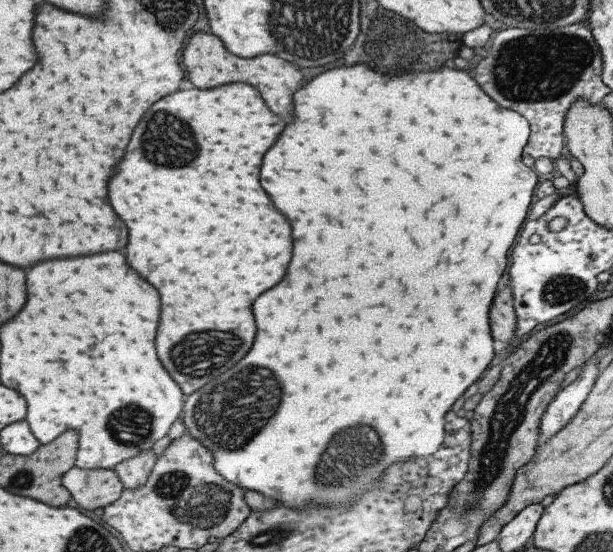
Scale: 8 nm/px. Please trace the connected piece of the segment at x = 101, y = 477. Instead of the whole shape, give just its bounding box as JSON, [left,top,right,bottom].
[62,466,124,509]

